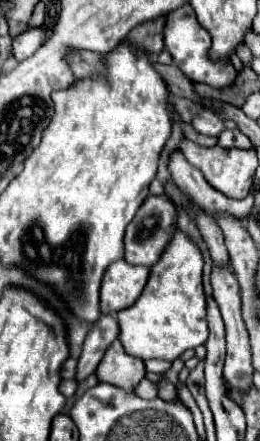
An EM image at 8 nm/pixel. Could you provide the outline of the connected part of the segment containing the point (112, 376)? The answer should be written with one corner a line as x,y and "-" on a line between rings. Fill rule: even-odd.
116,339
116,341
108,347
106,355
102,357
96,373
98,373
98,379
100,379
100,381
112,383
112,385
122,387
122,389
126,389
126,391
132,391
132,387
134,387
140,379
144,379
146,369
144,369
142,359
130,357
130,355
124,351
122,343

